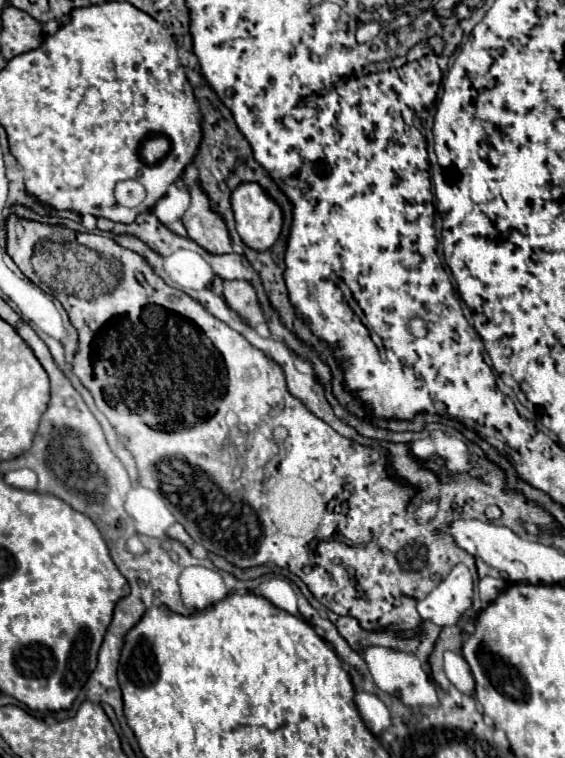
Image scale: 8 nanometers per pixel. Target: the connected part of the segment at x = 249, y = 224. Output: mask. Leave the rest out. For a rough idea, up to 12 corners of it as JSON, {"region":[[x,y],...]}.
{"region":[[260,183],[232,193],[236,229],[248,247],[274,245],[282,209]]}

